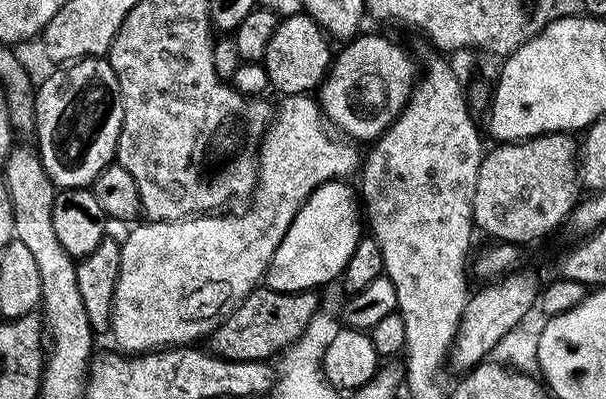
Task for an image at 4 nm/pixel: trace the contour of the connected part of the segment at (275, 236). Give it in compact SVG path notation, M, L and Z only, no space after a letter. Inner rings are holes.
M314 95L283 96L280 101L259 146L259 183L255 185L248 212L239 212L236 216L204 214L186 216L183 220L147 220L136 223L129 238L121 244L121 274L117 274L109 333L120 353L142 354L191 346L202 336L203 339L210 337L244 298L260 287L277 246L281 246L281 238L285 238L293 218L297 218L297 210L301 210L309 194L325 182L351 178L354 172L356 175L360 171L361 152L359 156L355 149L358 147L350 139L331 136L332 129Z

